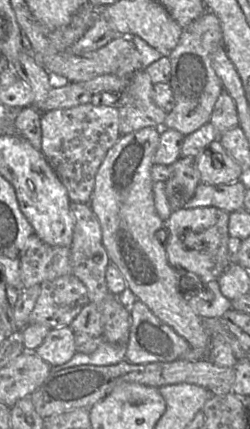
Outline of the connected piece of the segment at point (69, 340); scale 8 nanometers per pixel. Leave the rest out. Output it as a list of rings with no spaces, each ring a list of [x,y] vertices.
[[[69,326],[51,328],[43,343],[35,350],[35,354],[51,366],[68,362],[76,353],[75,333]]]

